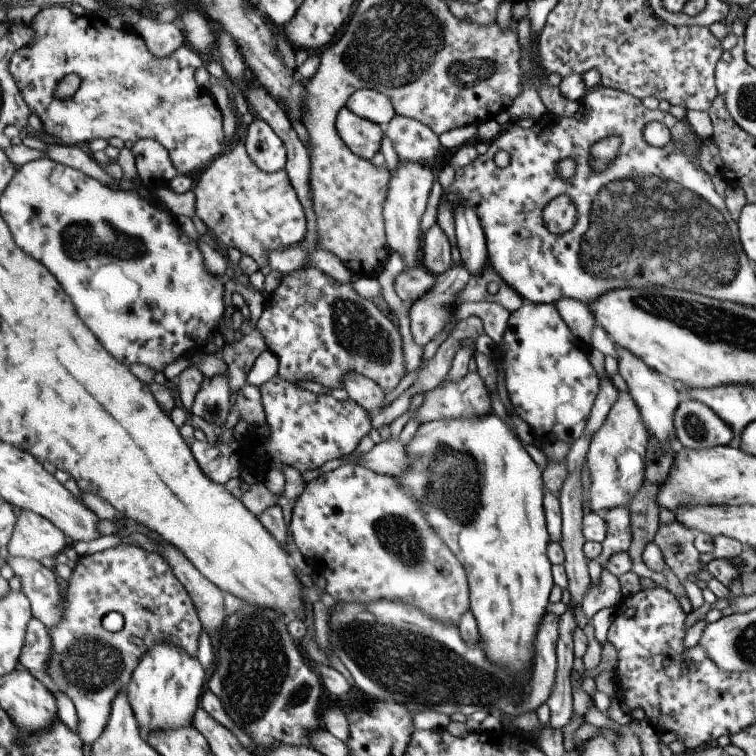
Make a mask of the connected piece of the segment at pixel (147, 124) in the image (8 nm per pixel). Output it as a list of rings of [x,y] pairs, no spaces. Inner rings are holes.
[[[65,4],[43,7],[30,25],[35,29],[35,38],[13,56],[11,71],[32,113],[41,118],[44,130],[59,138],[63,145],[84,147],[85,142],[95,138],[109,141],[119,137],[133,143],[141,138],[155,139],[170,152],[179,175],[198,175],[221,155],[221,148],[228,141],[221,127],[221,110],[209,91],[195,80],[203,60],[189,44],[162,59],[149,50],[148,40],[133,28],[112,27],[99,14],[77,16]],[[71,73],[82,76],[81,86],[72,97],[60,99],[55,95],[55,83]]]

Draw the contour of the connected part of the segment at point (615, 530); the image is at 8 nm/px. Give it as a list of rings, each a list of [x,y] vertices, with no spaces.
[[[614,507],[605,514],[604,519],[608,524],[608,533],[603,542],[603,552],[597,560],[604,570],[608,570],[609,557],[612,554],[629,550],[631,542],[629,511]]]

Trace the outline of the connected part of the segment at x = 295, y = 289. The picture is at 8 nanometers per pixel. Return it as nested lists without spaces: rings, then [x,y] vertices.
[[[312,266],[284,274],[277,289],[266,299],[266,307],[258,327],[265,335],[268,348],[278,356],[278,374],[289,382],[311,380],[329,390],[339,389],[344,388],[346,375],[356,372],[377,382],[387,393],[395,390],[403,376],[408,373],[400,328],[379,310],[379,306],[363,298],[354,287],[353,281],[339,282]]]

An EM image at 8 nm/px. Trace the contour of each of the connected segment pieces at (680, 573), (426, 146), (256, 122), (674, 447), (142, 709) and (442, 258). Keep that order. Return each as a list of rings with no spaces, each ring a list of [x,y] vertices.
[[[671,522],[671,524],[658,525],[657,532],[654,534],[652,542],[655,543],[661,550],[663,555],[663,560],[669,570],[680,580],[682,584],[686,584],[686,578],[689,578],[691,574],[695,576],[695,582],[697,584],[697,571],[703,568],[703,564],[706,562],[706,558],[703,558],[699,554],[695,547],[692,545],[692,540],[694,538],[695,532],[688,528],[683,528],[677,522]]]
[[[395,115],[385,127],[385,135],[391,139],[399,160],[431,165],[443,148],[439,135],[429,125],[405,115]]]
[[[254,117],[244,143],[249,156],[265,172],[274,173],[286,168],[288,152],[285,142],[263,119]]]
[[[615,344],[616,363],[618,373],[627,385],[626,390],[637,404],[641,412],[641,418],[647,428],[647,431],[658,440],[659,446],[665,442],[670,442],[671,451],[673,454],[679,450],[679,444],[674,436],[673,414],[677,402],[677,392],[671,384],[663,382],[659,378],[659,374],[652,368],[649,368],[639,357],[630,353],[626,348]]]
[[[171,643],[156,644],[141,659],[126,692],[145,739],[150,733],[194,726],[197,711],[202,706],[208,670],[203,670],[196,657]]]
[[[436,222],[427,230],[424,236],[422,254],[423,266],[434,275],[439,276],[453,266],[449,238]]]

